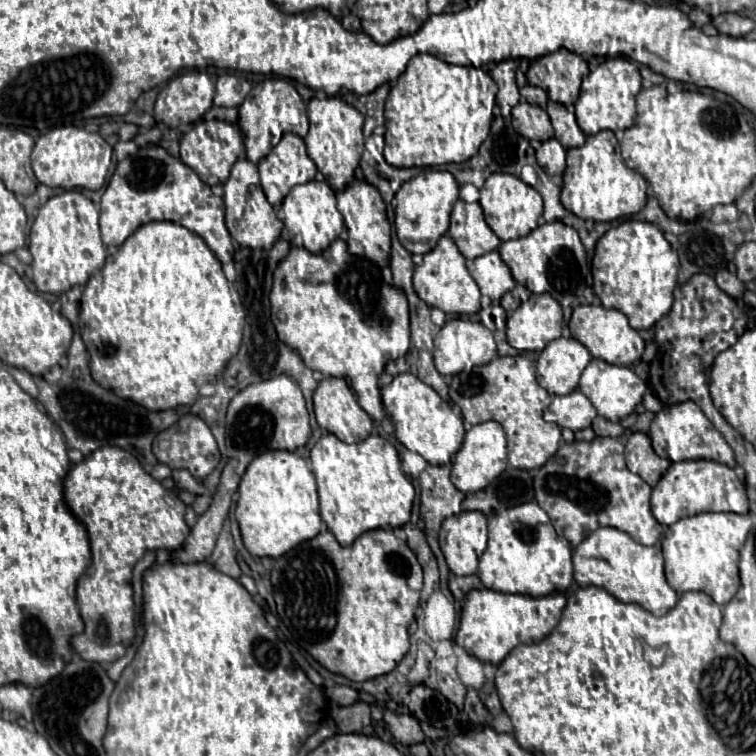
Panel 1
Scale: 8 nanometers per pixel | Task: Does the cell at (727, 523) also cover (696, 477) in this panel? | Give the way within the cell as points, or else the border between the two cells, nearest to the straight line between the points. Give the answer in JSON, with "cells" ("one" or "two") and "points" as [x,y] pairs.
{"cells":"two","points":[[665,528],[678,522],[681,518],[688,518],[689,516],[705,512],[732,512],[735,514],[751,515]]}

